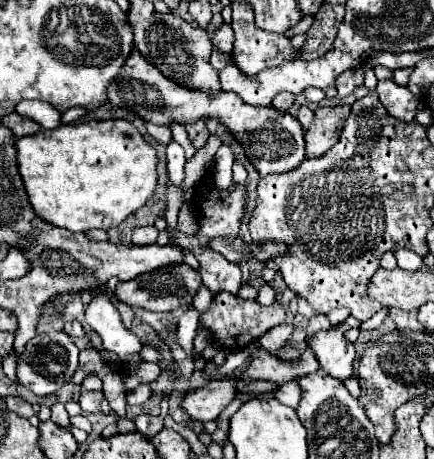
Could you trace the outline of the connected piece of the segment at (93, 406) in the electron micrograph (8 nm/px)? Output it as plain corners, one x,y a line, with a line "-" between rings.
82,389
78,403
80,403
80,407
84,411
90,411
90,413
114,413
114,409
110,407
110,403
106,401
102,391
86,391
86,389

